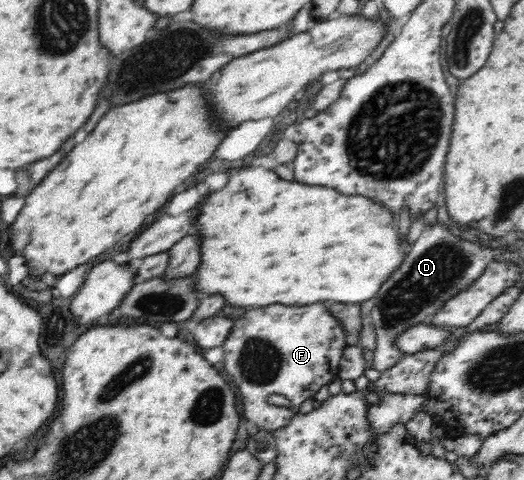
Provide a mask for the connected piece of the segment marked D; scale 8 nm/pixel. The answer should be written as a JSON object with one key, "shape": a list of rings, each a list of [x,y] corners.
{"shape":[[[438,224],[433,228],[425,228],[419,239],[411,245],[405,261],[401,261],[397,271],[393,271],[389,279],[381,283],[381,289],[377,289],[373,297],[370,315],[376,333],[376,346],[370,368],[379,372],[389,369],[405,354],[394,346],[394,337],[407,327],[425,323],[446,299],[453,297],[481,275],[485,266],[491,262],[489,259],[499,252],[490,247],[479,248],[467,243]]]}

